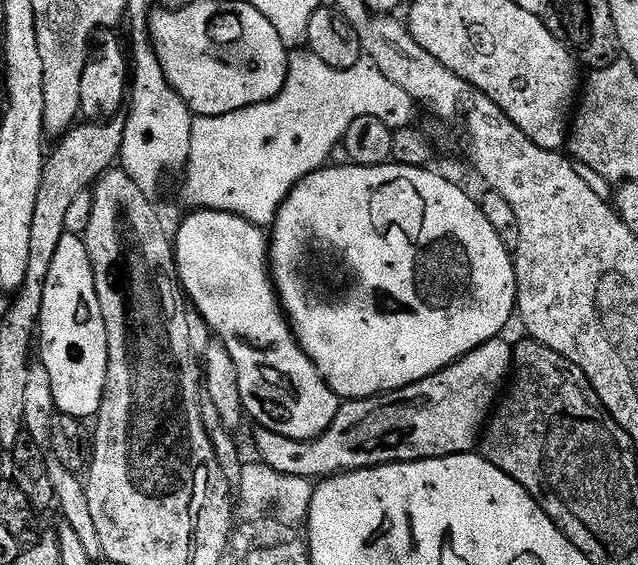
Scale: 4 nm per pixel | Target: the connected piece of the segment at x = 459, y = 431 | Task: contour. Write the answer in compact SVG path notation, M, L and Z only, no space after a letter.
M502 337L490 339L484 345L472 349L467 355L457 359L452 365L445 367L443 371L438 371L435 375L430 375L407 387L401 387L399 391L388 391L384 395L372 395L369 399L351 399L343 402L339 406L338 415L332 421L332 425L322 435L317 435L315 439L286 439L275 431L255 430L256 433L252 435L252 440L257 447L259 458L276 473L284 473L288 477L304 477L311 481L321 481L331 475L339 475L347 471L359 471L365 467L383 467L385 463L415 463L421 459L443 459L449 455L473 452L479 446L480 436L483 434L514 369L513 346L509 342L506 344L504 340L505 338Z

